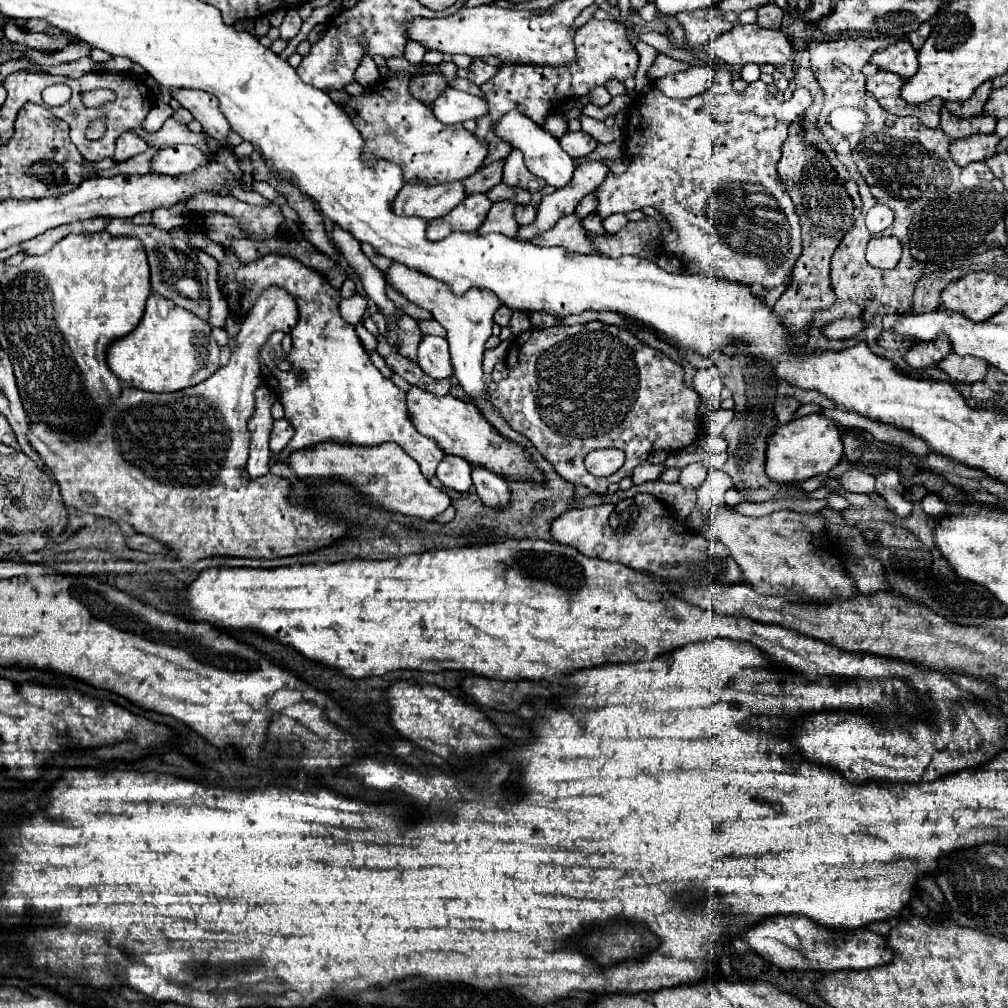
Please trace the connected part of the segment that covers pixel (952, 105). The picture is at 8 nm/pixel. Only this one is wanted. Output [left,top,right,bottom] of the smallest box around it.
[944,81,992,117]

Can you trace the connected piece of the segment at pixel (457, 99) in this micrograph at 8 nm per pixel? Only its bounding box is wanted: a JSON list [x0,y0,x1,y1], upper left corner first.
[432,87,488,125]

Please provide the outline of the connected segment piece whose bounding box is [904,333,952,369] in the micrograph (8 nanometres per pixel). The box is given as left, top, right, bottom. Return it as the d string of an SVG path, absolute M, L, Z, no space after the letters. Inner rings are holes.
M940 333L940 337L936 341L914 343L906 351L904 359L908 361L908 365L912 365L916 369L922 369L922 367L928 367L928 365L936 365L950 351L952 351L952 345L948 345L948 337L944 337L944 333Z

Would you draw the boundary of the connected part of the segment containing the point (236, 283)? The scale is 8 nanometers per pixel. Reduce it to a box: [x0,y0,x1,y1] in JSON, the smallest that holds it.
[192,213,444,479]

